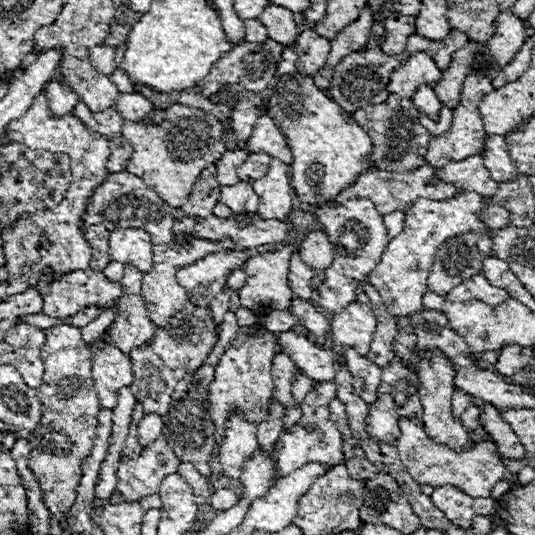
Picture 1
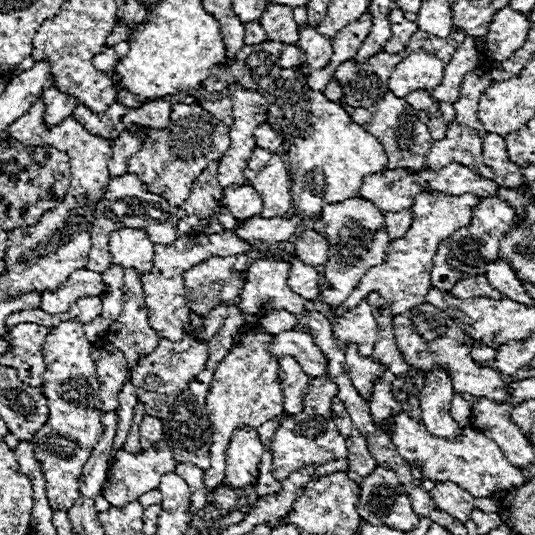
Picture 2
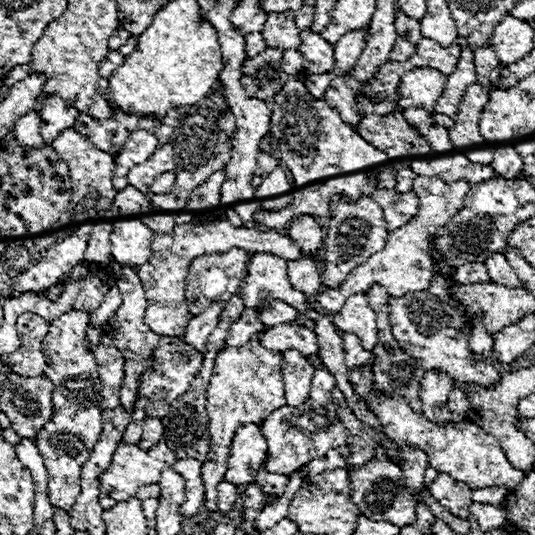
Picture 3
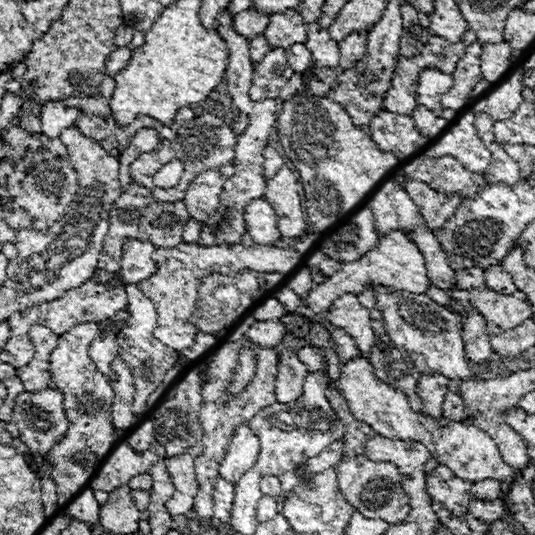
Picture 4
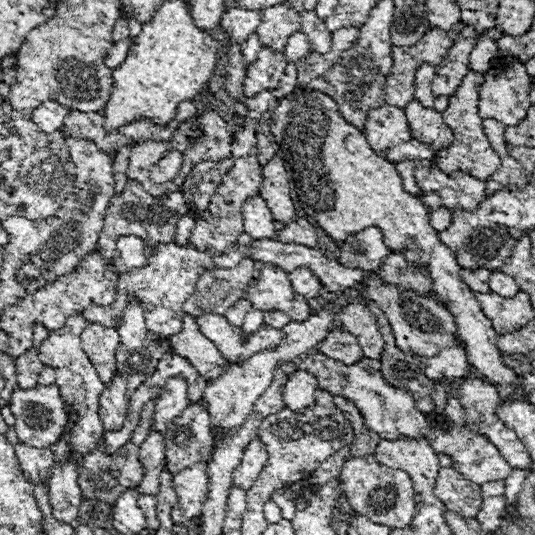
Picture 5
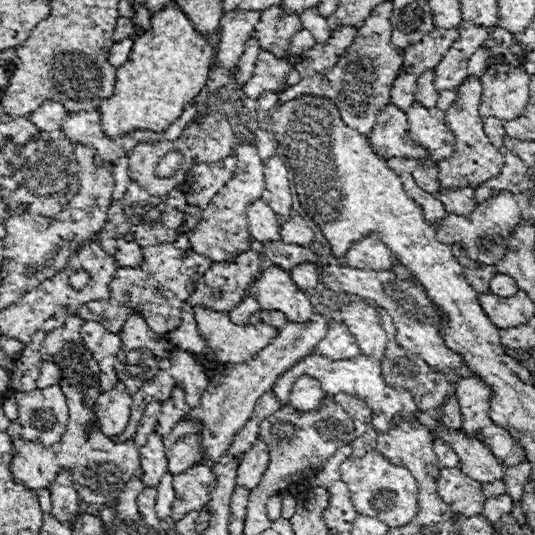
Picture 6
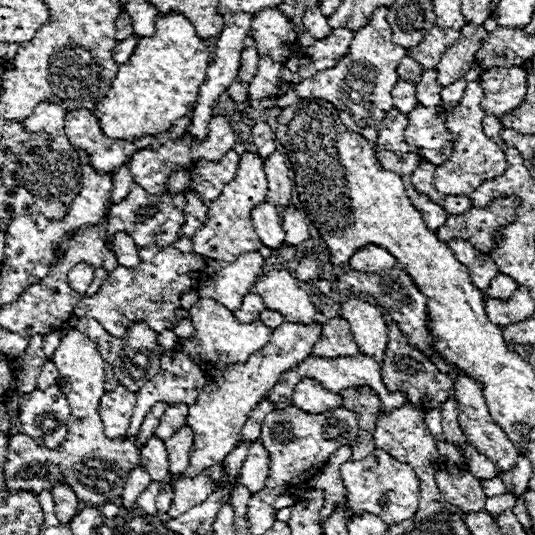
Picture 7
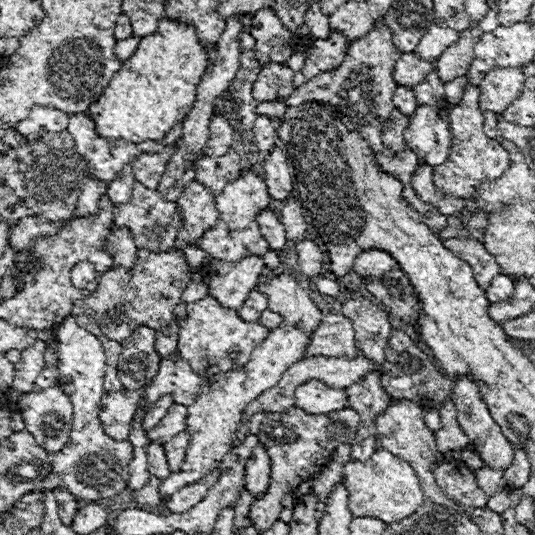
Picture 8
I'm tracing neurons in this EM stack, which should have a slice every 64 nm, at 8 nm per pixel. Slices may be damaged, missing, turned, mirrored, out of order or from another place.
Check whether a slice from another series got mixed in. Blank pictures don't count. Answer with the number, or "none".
none

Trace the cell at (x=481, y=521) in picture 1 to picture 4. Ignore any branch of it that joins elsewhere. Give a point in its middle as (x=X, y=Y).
(x=488, y=512)

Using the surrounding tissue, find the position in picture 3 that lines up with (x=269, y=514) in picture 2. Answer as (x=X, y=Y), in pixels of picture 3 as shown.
(x=268, y=508)

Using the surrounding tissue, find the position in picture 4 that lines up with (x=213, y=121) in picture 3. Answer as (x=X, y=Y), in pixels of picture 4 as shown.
(x=217, y=117)

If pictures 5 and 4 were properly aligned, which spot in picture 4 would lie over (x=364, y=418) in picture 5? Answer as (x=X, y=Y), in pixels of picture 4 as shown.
(x=357, y=411)

